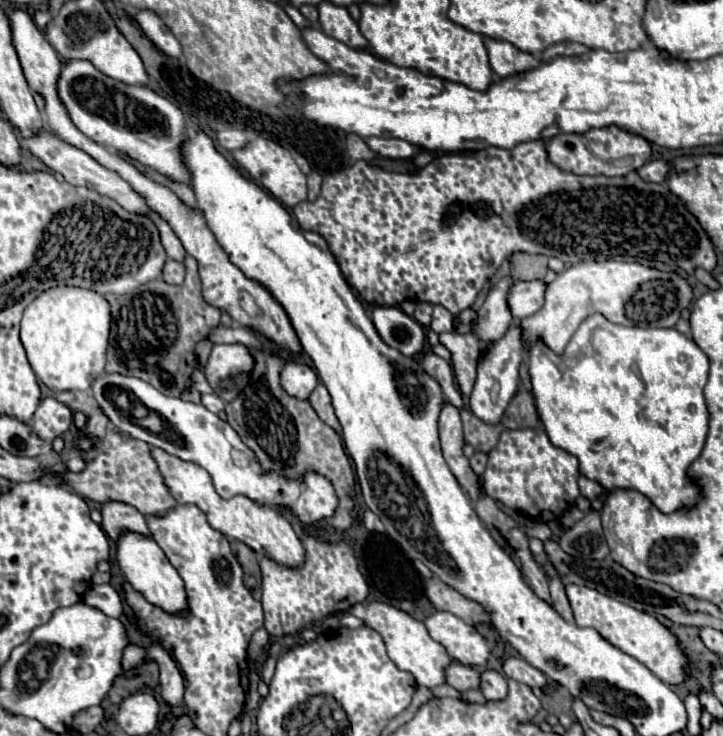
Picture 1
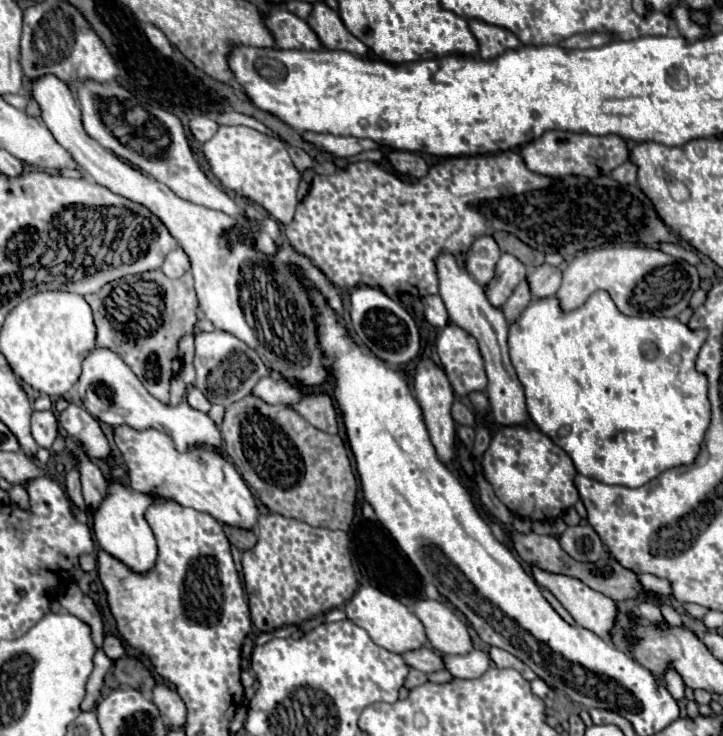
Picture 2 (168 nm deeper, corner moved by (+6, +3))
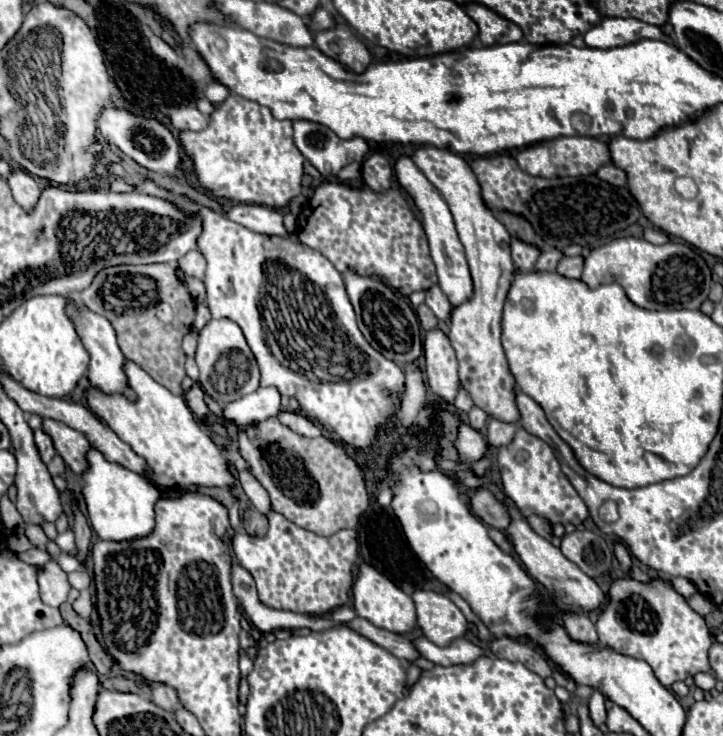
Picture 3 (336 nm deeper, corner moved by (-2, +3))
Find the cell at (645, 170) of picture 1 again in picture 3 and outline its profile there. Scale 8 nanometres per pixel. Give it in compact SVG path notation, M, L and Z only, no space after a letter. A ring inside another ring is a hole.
M608 164L608 166L600 166L600 168L596 170L596 176L598 176L600 180L612 184L612 186L624 186L624 184L626 184L626 176L624 176L624 172L622 172L620 168L612 166L612 164Z

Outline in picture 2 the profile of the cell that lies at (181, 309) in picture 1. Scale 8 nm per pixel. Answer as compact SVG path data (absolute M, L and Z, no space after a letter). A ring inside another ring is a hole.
M152 270L138 276L124 276L112 284L106 284L100 292L84 296L94 312L98 328L98 346L118 354L138 380L156 396L168 402L170 380L182 368L178 358L178 340L184 334L192 334L196 324L198 300L192 286L192 272L182 278L166 278L160 270Z

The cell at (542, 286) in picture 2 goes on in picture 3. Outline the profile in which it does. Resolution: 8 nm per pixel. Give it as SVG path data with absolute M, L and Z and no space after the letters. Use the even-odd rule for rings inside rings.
M564 256L564 260L560 260L556 272L560 272L562 276L568 276L568 278L580 278L582 266L584 266L582 256Z

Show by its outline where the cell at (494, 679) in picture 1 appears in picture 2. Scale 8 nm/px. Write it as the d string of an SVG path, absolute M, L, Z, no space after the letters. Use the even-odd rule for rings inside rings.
M472 650L468 656L444 656L444 666L456 678L474 680L490 668L490 658L480 650Z

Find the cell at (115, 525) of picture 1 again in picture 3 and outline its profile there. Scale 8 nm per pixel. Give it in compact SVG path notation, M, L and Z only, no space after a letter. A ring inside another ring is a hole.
M44 418L42 430L52 438L56 452L62 456L62 460L72 468L74 474L80 474L84 470L84 448L88 448L88 440L82 432L66 426L64 422Z

